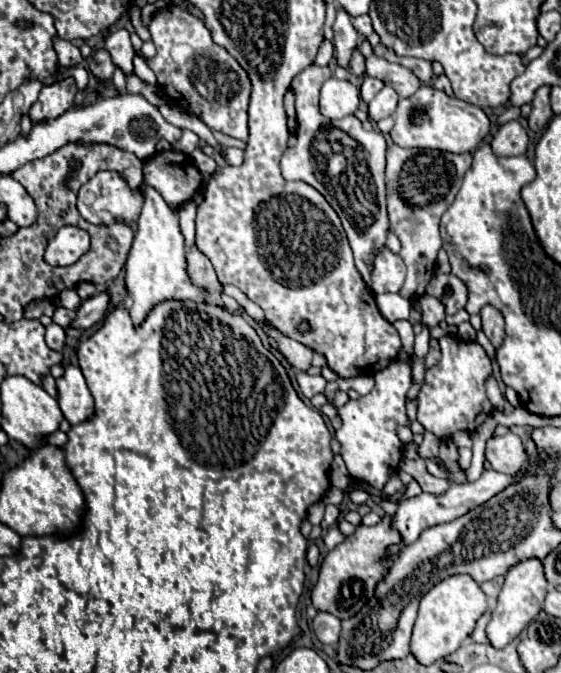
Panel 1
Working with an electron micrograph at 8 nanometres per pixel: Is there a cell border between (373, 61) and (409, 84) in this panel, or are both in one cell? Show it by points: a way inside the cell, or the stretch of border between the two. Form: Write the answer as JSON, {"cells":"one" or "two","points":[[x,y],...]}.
{"cells":"one","points":[[392,75]]}

